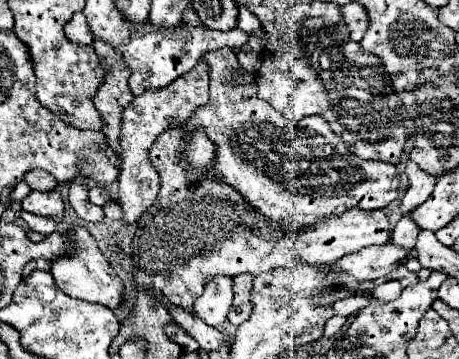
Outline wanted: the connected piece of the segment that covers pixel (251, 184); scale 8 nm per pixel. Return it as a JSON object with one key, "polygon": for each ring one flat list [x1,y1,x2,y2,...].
{"polygon":[[222,48,216,52,204,54,206,62,210,64,210,102,196,110,192,118,188,118,184,132,194,132,196,128,204,128,206,136,212,140,216,148,216,164,212,164,206,172,206,176,222,178,242,194,242,198,258,212,264,214,270,222,276,222,284,234,300,234,300,230,306,230,314,226,318,218,330,218,336,214,342,214,350,208,362,208,362,210,378,210,388,206,398,198,400,190,400,178,394,164,378,162,378,160,362,160,354,156,348,146,332,132,330,126,326,130,308,130,290,124,282,114,278,114,270,104,262,102,256,96,256,84,246,86,232,86,226,82,232,82,240,74,240,64,236,62,236,54,230,48]]}

